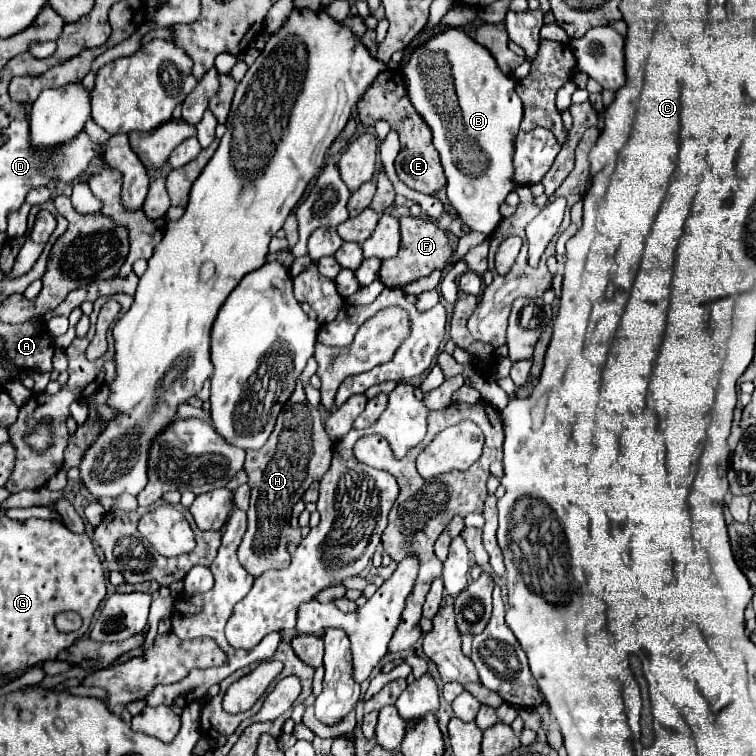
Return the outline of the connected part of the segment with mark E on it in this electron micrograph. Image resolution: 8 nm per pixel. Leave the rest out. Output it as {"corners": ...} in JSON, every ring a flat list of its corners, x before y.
{"corners":[[388,68,376,76,376,80,372,82,372,88,368,88,362,100,358,100,358,116,360,116,360,122,368,126,374,126,376,120,388,120,390,126,396,128,396,132,400,134,400,144,402,144,394,164,396,176,408,188,416,192,424,192,424,194,436,194,440,188,446,186,446,176,440,164,440,156,436,148,432,146,432,132,428,124,422,120,422,116,414,112,414,106,410,104,406,96,406,82,400,68]]}

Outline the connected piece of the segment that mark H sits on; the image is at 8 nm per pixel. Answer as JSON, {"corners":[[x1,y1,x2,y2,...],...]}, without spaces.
{"corners":[[298,382,294,394,280,412,268,442,260,450,246,452,244,470,250,476,248,484,252,488,252,496,248,508,248,530,238,546,238,560,246,572,260,576,266,570,280,570,290,564,288,530,292,506,314,480,320,480,330,470,330,462,332,440,324,432,320,410,308,404,304,388]]}

